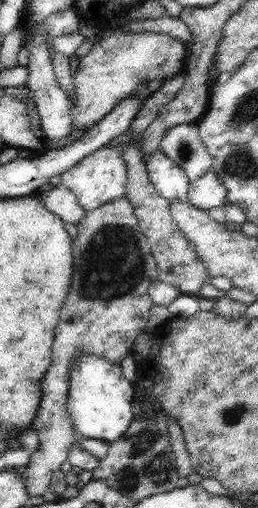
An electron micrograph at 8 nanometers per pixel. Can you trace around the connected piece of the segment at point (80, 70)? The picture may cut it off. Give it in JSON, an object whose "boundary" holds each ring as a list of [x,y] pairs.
{"boundary":[[[104,28],[93,48],[72,67],[75,100],[70,101],[72,130],[87,132],[107,116],[123,98],[131,96],[139,84],[165,81],[183,73],[188,47],[181,39],[158,32],[132,33]]]}

